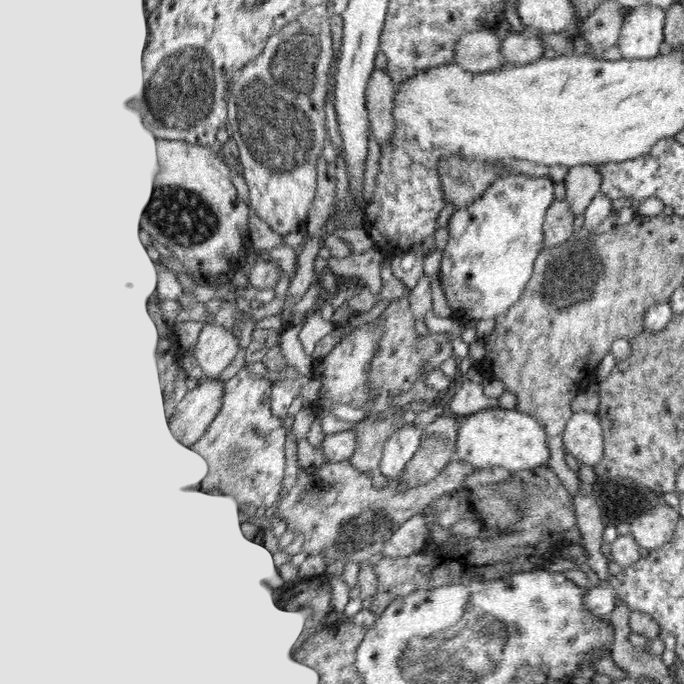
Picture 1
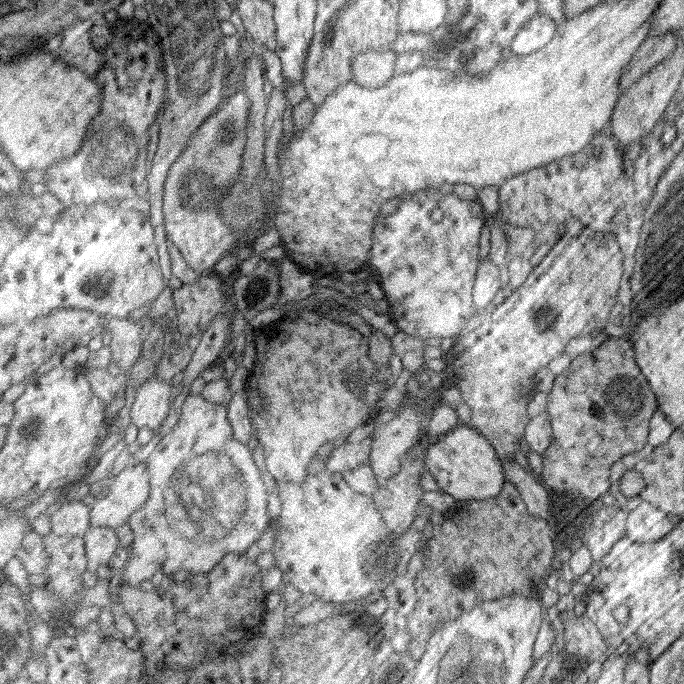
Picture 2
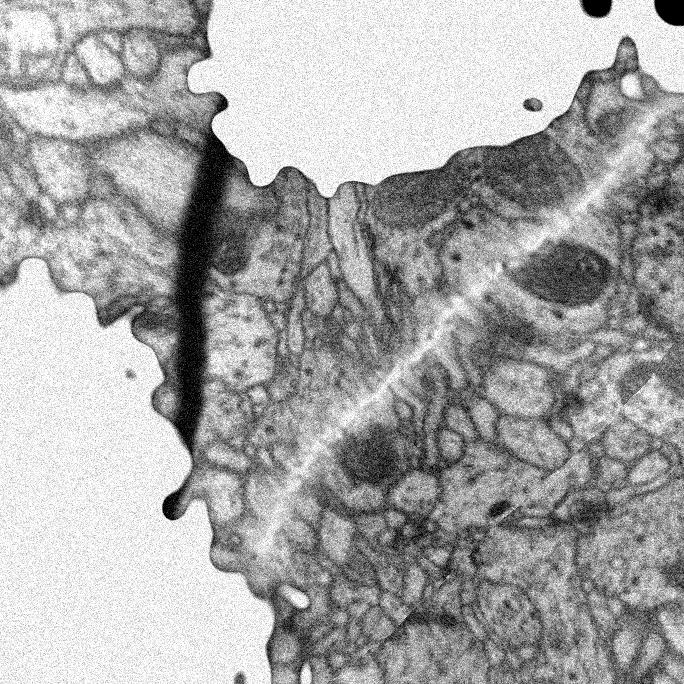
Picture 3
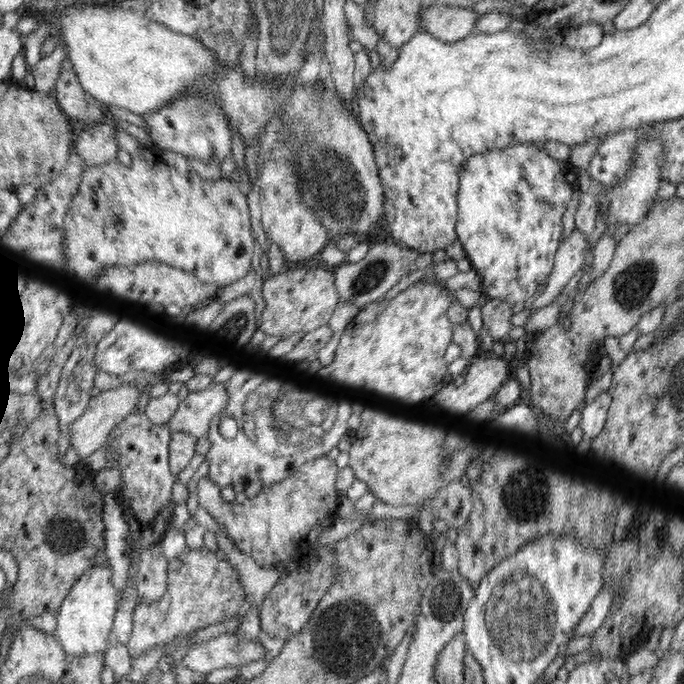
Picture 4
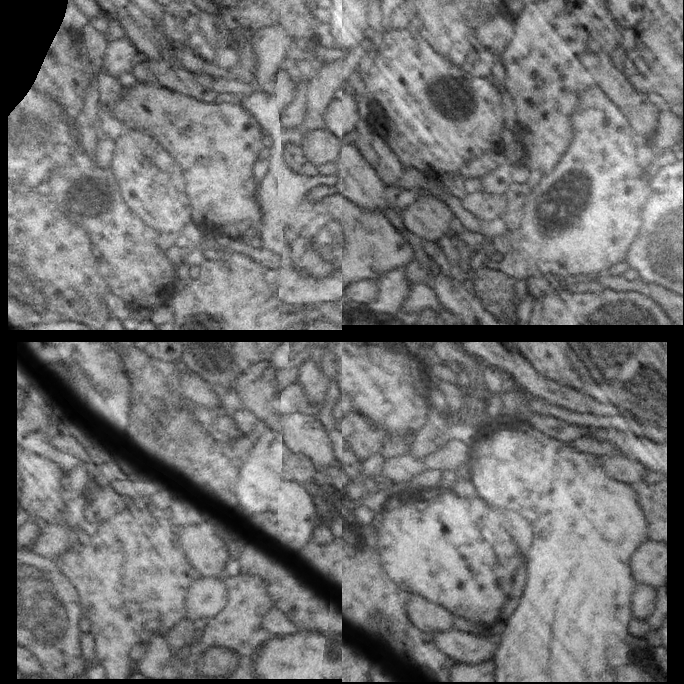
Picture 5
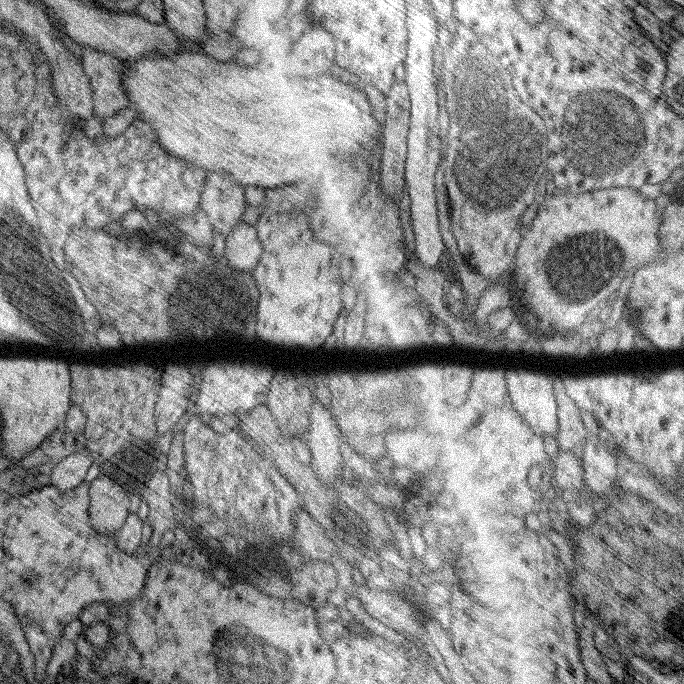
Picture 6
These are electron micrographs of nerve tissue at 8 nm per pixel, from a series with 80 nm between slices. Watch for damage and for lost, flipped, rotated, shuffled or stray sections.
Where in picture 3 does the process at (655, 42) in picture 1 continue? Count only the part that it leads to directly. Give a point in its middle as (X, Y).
(99, 60)

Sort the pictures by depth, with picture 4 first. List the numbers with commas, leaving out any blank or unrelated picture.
4, 2, 5, 1, 6, 3

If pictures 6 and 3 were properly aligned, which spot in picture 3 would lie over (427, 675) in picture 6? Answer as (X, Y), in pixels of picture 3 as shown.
(464, 647)

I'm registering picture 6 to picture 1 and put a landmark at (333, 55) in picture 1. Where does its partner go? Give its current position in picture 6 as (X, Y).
(445, 79)

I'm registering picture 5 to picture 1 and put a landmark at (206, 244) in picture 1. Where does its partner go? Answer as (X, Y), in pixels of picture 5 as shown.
(527, 231)

